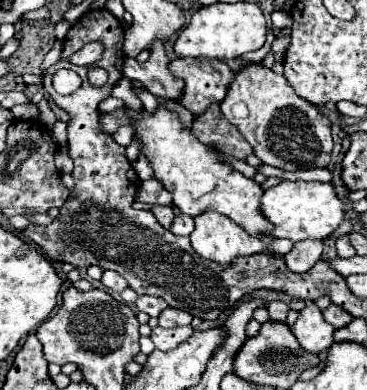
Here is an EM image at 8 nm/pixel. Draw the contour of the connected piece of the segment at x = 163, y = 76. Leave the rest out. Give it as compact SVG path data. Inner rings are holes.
M158 39L158 43L154 43L154 47L150 49L148 61L140 63L140 66L129 66L129 58L126 58L123 74L128 79L144 83L152 95L160 95L160 97L178 101L180 91L182 91L182 81L170 75L166 67L168 63L170 59L166 57L162 41Z

